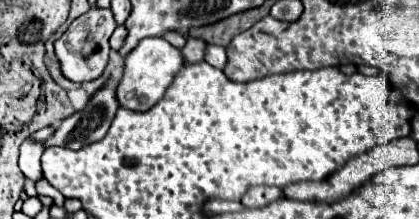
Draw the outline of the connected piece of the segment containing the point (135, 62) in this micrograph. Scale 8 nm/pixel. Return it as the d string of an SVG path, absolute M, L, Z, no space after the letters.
M145 38L141 40L125 58L125 72L121 78L121 84L117 88L117 98L119 104L123 108L129 110L149 110L151 106L155 106L163 94L167 92L167 88L171 86L175 74L185 66L183 54L179 48L175 48L173 44L169 44L165 38Z

